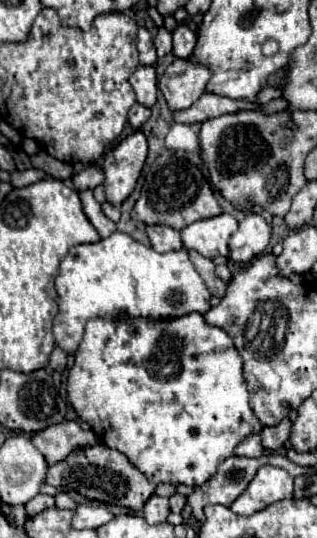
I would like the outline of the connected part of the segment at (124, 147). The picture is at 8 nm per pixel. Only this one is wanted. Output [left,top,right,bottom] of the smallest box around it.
[103,131,147,207]

